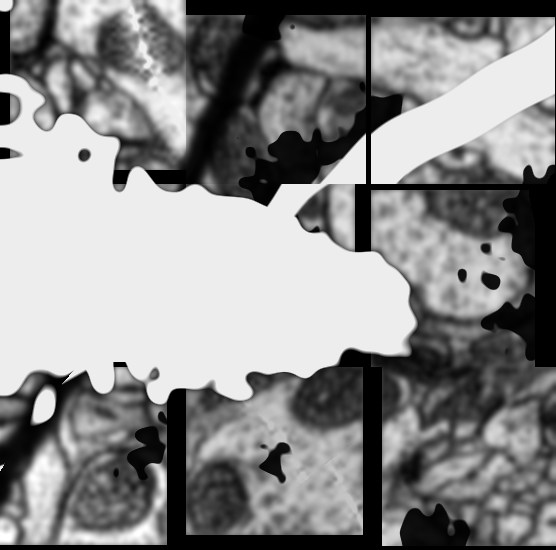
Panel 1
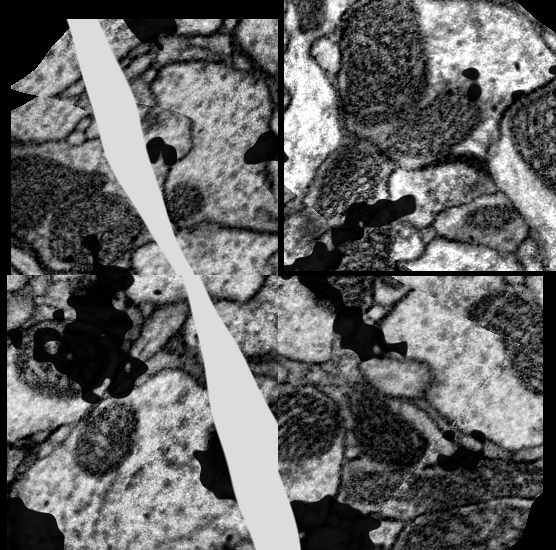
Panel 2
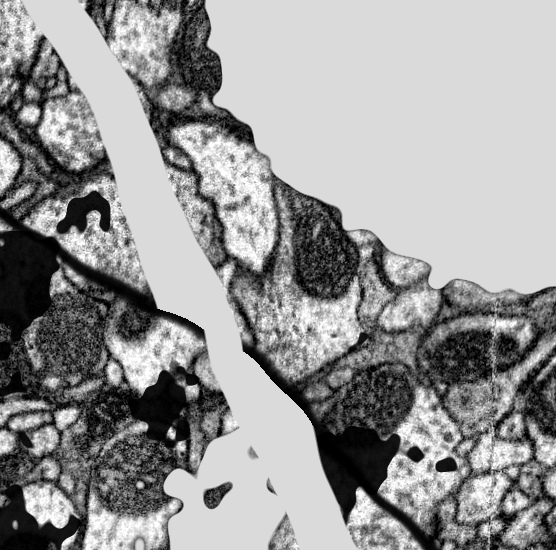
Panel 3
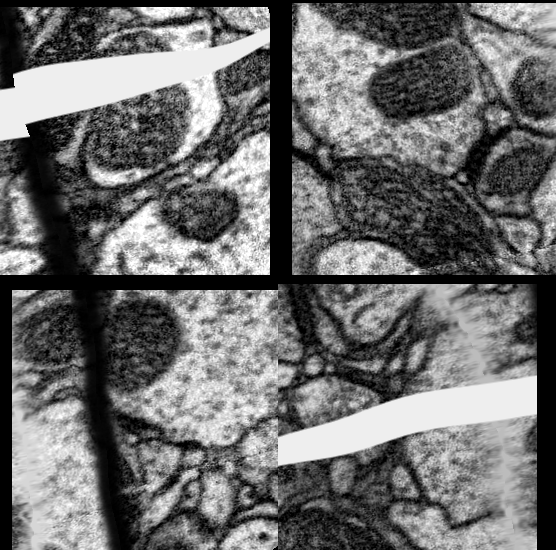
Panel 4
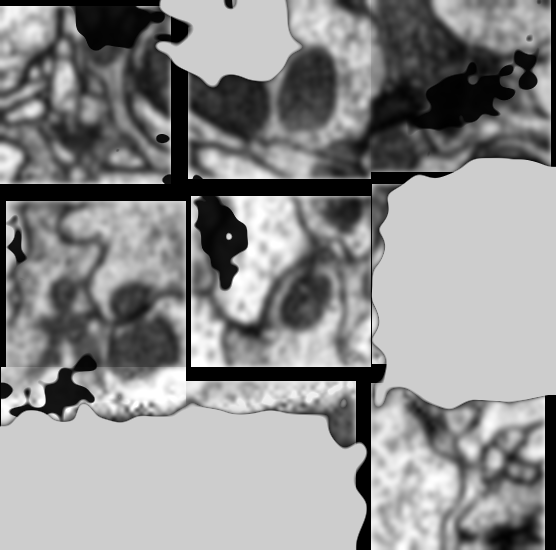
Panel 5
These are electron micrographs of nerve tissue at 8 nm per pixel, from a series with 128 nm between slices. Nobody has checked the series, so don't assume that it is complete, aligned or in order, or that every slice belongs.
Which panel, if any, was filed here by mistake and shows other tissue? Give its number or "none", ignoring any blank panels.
none

